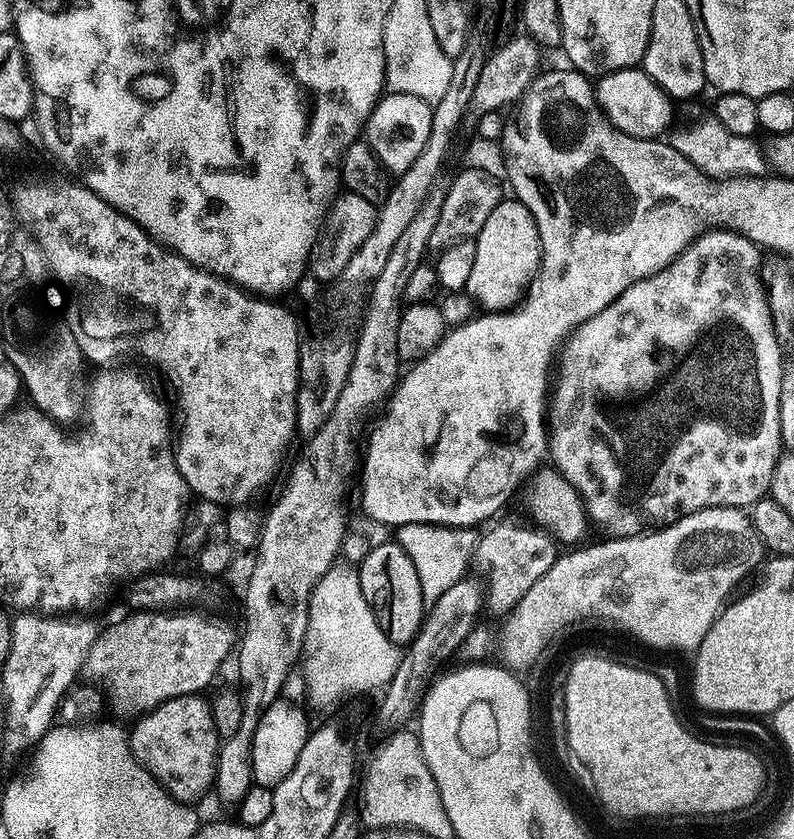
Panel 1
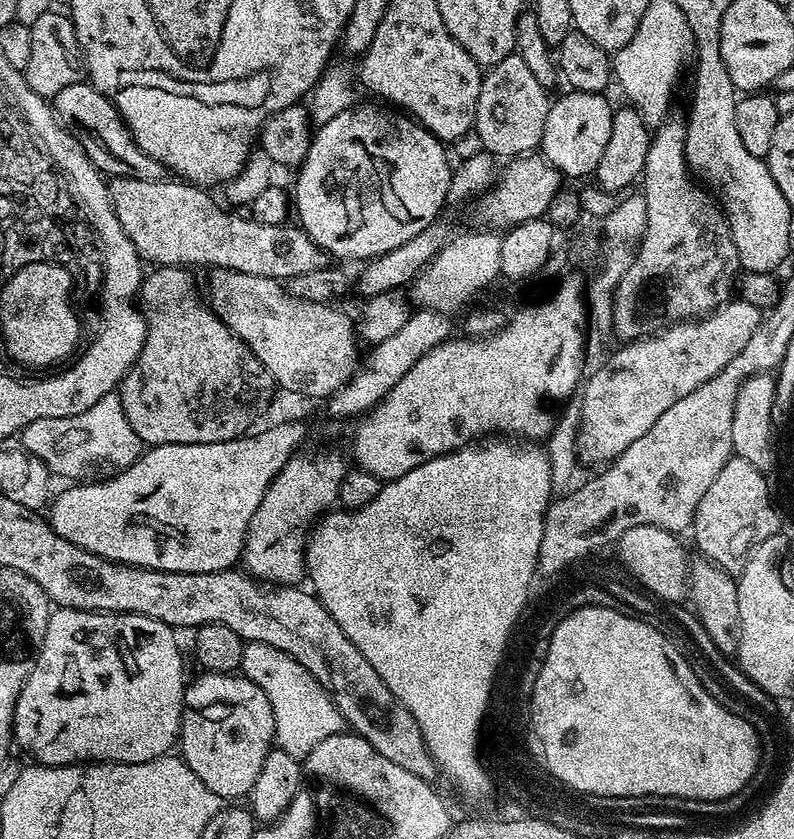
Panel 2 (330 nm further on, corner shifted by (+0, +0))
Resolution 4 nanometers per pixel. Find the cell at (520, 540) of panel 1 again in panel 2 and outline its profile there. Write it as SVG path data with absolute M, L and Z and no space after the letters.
M733 298L727 304L708 313L707 316L693 318L679 324L671 325L663 332L646 336L642 340L634 340L620 346L607 357L605 364L598 370L593 371L583 381L582 392L584 396L579 397L581 406L580 428L577 430L576 450L579 459L585 465L596 464L599 460L611 462L616 460L626 450L626 446L638 442L678 398L686 398L690 390L698 390L714 374L721 372L729 362L738 354L742 354L742 346L750 342L754 330L758 330L762 319L761 309L750 300Z

